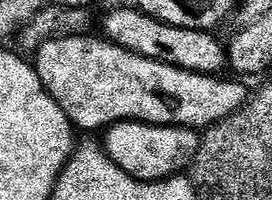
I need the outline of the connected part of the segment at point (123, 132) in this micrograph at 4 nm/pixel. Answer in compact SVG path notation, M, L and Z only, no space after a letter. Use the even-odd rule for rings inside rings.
M116 123L106 135L107 156L129 177L143 183L157 183L178 176L182 167L190 168L201 138L200 132L190 127L158 127L155 123Z

